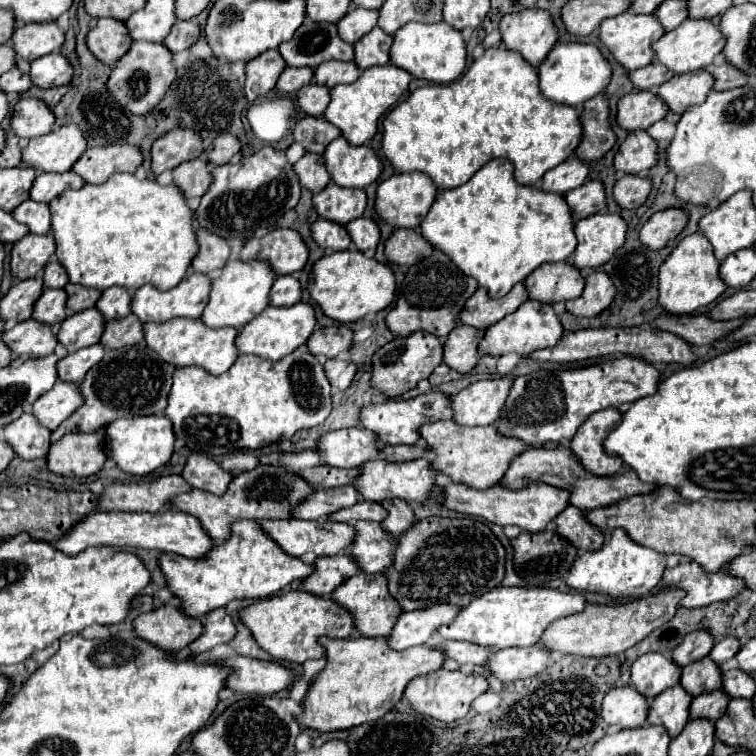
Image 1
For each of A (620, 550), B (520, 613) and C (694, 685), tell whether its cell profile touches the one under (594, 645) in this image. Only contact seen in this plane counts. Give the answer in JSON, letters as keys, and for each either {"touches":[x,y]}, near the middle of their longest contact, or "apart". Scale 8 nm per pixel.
{"A":{"touches":[634,597]},"B":{"touches":[561,618]},"C":"apart"}

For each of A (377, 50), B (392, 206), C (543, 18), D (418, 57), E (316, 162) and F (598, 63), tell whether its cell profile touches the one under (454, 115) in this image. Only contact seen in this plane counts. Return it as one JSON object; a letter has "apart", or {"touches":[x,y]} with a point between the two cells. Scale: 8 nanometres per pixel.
{"A":"apart","B":{"touches":[420,173]},"C":{"touches":[520,56]},"D":{"touches":[449,82]},"E":"apart","F":{"touches":[550,101]}}

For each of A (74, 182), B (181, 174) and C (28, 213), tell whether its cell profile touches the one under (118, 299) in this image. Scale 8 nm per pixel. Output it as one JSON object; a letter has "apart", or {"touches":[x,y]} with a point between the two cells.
{"A":"apart","B":"apart","C":"apart"}

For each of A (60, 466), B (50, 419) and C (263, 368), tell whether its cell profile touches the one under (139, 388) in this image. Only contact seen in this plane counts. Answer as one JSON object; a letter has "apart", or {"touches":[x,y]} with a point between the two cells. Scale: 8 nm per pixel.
{"A":{"touches":[87,432]},"B":{"touches":[81,397]},"C":{"touches":[168,391]}}

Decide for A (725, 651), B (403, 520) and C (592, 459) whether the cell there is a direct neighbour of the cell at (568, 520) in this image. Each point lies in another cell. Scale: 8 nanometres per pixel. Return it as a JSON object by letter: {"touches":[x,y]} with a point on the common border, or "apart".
{"A":"apart","B":"apart","C":"apart"}

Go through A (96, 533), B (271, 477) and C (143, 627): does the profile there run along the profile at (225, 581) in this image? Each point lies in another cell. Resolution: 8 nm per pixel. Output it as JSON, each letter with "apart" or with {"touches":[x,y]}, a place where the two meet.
{"A":{"touches":[189,557]},"B":{"touches":[231,528]},"C":{"touches":[186,613]}}

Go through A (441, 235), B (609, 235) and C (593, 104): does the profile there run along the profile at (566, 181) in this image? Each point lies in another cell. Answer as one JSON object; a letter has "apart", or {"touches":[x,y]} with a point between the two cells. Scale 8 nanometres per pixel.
{"A":{"touches":[549,192]},"B":"apart","C":{"touches":[580,159]}}

